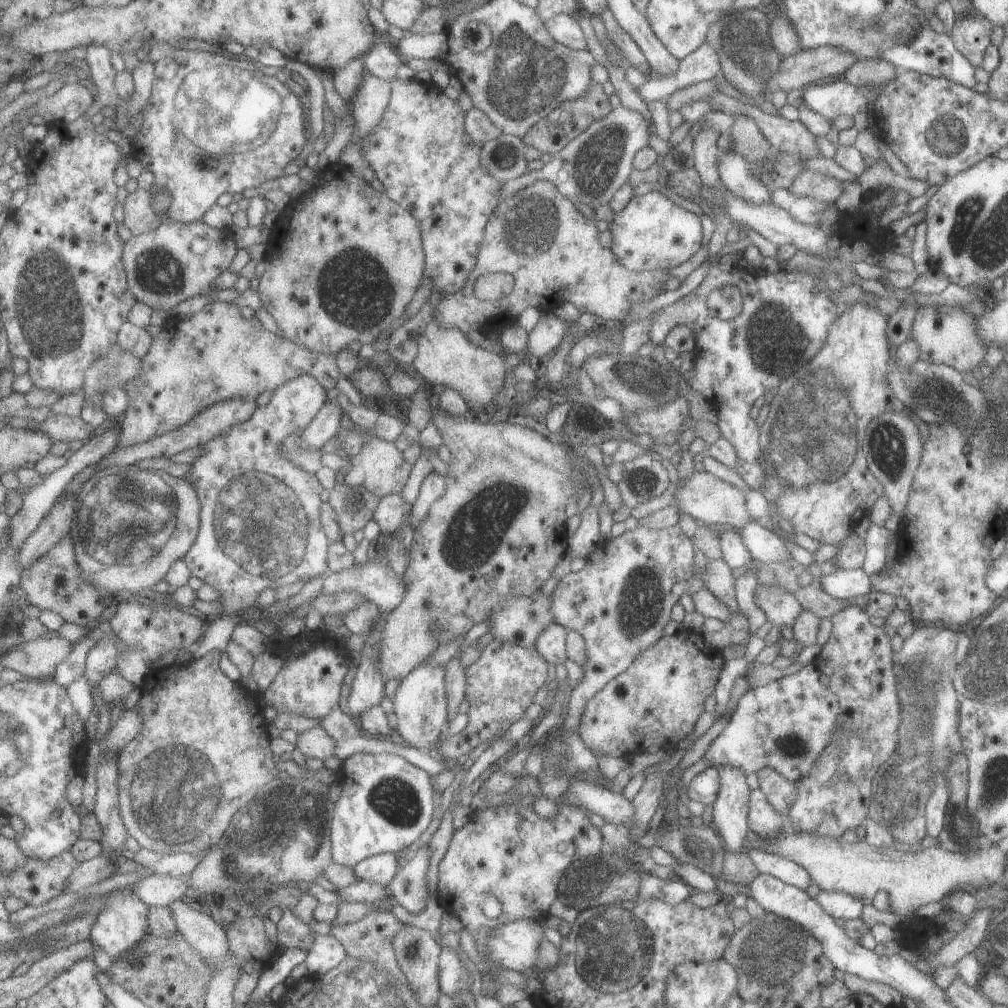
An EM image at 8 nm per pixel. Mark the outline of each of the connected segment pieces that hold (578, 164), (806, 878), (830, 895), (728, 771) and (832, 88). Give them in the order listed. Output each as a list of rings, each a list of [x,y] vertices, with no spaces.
[[[619,105],[568,142],[558,153],[546,158],[544,168],[502,183],[500,199],[508,200],[526,186],[539,181],[549,181],[561,190],[566,200],[578,204],[578,208],[586,204],[586,208],[595,211],[598,206],[608,205],[613,195],[624,184],[632,182],[633,159],[638,150],[648,145],[648,126],[648,120],[638,110],[630,110]]]
[[[754,846],[747,848],[747,853],[759,873],[767,873],[801,890],[807,889],[812,884],[809,873],[794,861],[760,850],[760,848],[754,848]]]
[[[821,891],[815,898],[820,906],[826,907],[827,913],[835,919],[850,921],[860,919],[862,910],[867,904],[864,898],[854,898],[848,892]]]
[[[732,766],[719,770],[720,790],[712,806],[712,827],[724,840],[726,854],[742,854],[748,828],[748,794],[751,788],[746,783],[746,774]]]
[[[842,77],[827,83],[812,84],[803,90],[802,100],[807,108],[831,121],[841,115],[866,113],[868,102],[874,100],[874,90],[856,88]]]

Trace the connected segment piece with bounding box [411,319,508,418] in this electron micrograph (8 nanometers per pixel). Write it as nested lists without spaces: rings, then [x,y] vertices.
[[[430,320],[424,332],[418,336],[418,356],[413,364],[421,381],[432,388],[453,388],[464,398],[474,418],[490,401],[498,399],[497,393],[506,385],[504,380],[508,359],[480,348],[470,342],[456,326],[440,328],[436,320]]]

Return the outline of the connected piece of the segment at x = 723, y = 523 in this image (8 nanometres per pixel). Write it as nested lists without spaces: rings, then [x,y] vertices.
[[[695,471],[688,478],[680,478],[678,487],[674,487],[674,489],[672,506],[678,510],[678,516],[681,519],[682,514],[687,514],[699,524],[719,529],[733,528],[734,530],[742,528],[748,522],[754,522],[752,516],[746,512],[746,494],[706,471]]]

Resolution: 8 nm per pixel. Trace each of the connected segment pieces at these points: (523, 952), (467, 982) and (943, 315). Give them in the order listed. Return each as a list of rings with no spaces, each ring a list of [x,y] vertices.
[[[518,920],[498,926],[486,942],[488,958],[504,969],[529,973],[536,967],[544,928],[535,920]]]
[[[448,946],[439,954],[436,976],[438,976],[436,982],[438,982],[441,994],[447,996],[468,990],[473,983],[468,970],[460,962],[460,954]]]
[[[936,304],[919,307],[910,333],[910,338],[916,342],[920,350],[919,360],[948,367],[954,366],[958,372],[972,364],[980,364],[986,354],[986,348],[978,340],[978,332],[974,330],[974,316],[970,316],[970,312],[964,307]]]

